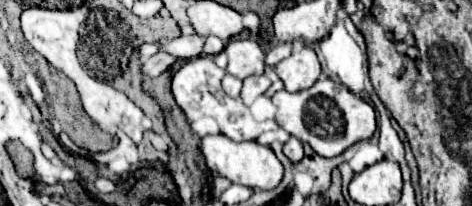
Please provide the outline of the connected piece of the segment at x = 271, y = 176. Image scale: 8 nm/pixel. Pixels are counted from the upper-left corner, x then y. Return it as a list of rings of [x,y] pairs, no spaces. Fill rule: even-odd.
[[[206,135],[202,139],[200,149],[206,157],[208,169],[218,177],[230,179],[232,183],[248,185],[252,189],[274,189],[282,181],[282,171],[284,171],[282,163],[278,161],[278,157],[274,155],[274,151],[270,147],[264,147],[256,141],[236,143],[236,141],[228,139],[226,135]]]

